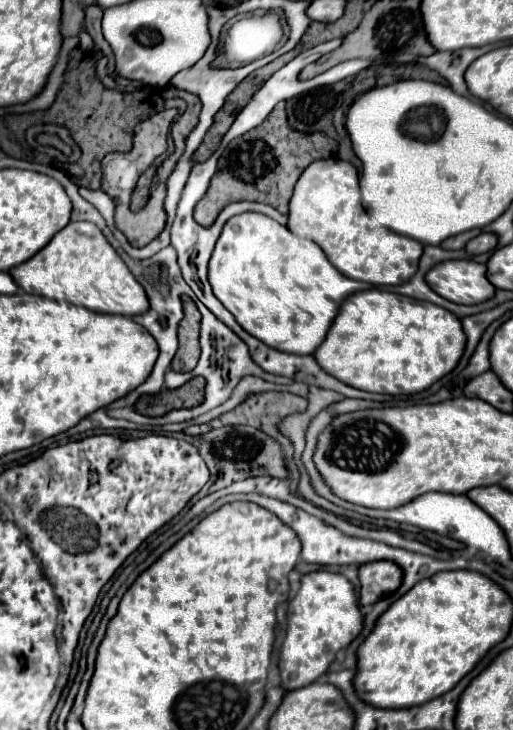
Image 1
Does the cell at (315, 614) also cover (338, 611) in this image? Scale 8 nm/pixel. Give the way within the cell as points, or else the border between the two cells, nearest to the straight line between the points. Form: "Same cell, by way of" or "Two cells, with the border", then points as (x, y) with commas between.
Same cell, by way of (327, 610)

